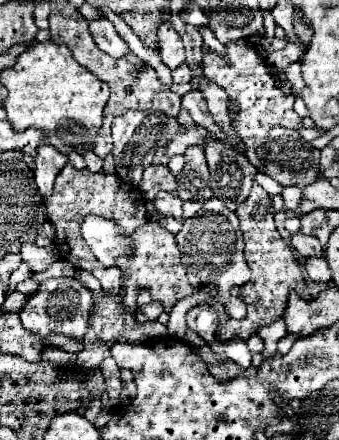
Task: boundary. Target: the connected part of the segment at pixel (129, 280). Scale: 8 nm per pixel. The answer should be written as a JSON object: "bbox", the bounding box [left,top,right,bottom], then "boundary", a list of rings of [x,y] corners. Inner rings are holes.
{"bbox":[82,216,196,312],"boundary":[[[86,216],[82,224],[82,238],[104,266],[118,266],[122,270],[122,276],[126,278],[122,290],[148,290],[152,300],[162,302],[164,312],[170,312],[178,300],[196,292],[196,288],[186,278],[184,266],[180,264],[180,250],[174,234],[164,230],[158,222],[148,220],[144,226],[126,236],[112,220],[102,216]]]}

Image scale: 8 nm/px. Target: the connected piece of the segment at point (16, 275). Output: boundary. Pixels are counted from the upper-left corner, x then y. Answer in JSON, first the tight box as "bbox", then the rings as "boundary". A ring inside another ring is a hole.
{"bbox":[9,262,32,291],"boundary":[[[22,262],[21,265],[16,269],[10,277],[9,287],[11,291],[15,290],[15,287],[18,283],[24,281],[27,278],[30,278],[32,275],[30,274],[30,270],[28,265],[25,262]]]}

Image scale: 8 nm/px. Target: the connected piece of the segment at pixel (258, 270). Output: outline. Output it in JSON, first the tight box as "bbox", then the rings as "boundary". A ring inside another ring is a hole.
{"bbox":[228,198,312,340],"boundary":[[[250,198],[238,206],[236,210],[240,218],[240,228],[244,234],[244,256],[252,270],[252,278],[248,284],[240,288],[242,300],[248,304],[248,314],[242,320],[230,320],[230,336],[228,338],[240,338],[248,340],[250,336],[258,334],[258,326],[268,326],[270,322],[278,320],[282,314],[282,308],[286,308],[286,300],[292,290],[296,290],[304,300],[310,300],[312,294],[306,290],[306,278],[300,270],[300,264],[294,260],[292,250],[288,242],[284,242],[274,226],[274,208],[270,200],[264,202],[252,202]]]}

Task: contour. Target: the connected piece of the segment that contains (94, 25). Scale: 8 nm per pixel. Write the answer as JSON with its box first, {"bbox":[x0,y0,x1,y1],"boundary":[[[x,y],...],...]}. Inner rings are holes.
{"bbox":[88,18,128,58],"boundary":[[[108,18],[92,20],[88,28],[90,28],[90,34],[92,34],[96,46],[98,46],[102,52],[106,52],[106,54],[110,54],[110,56],[114,56],[114,58],[120,58],[120,56],[124,56],[124,54],[128,52],[126,42],[118,36],[116,28],[112,26],[112,22],[110,22]]]}

